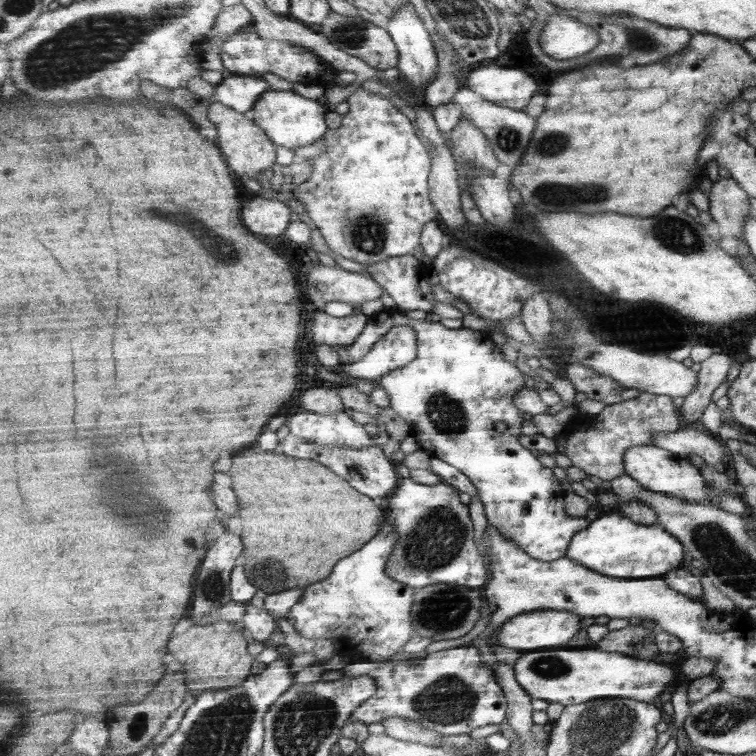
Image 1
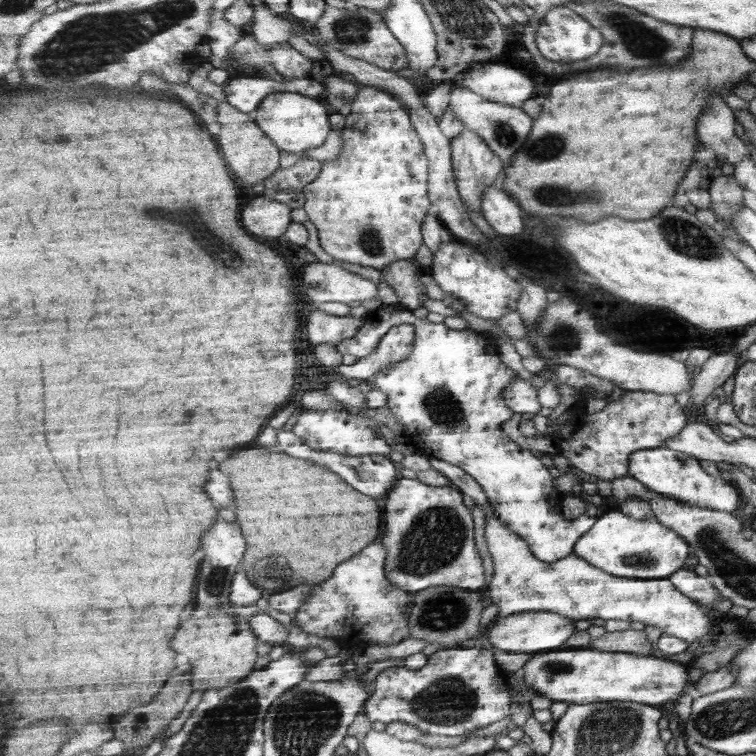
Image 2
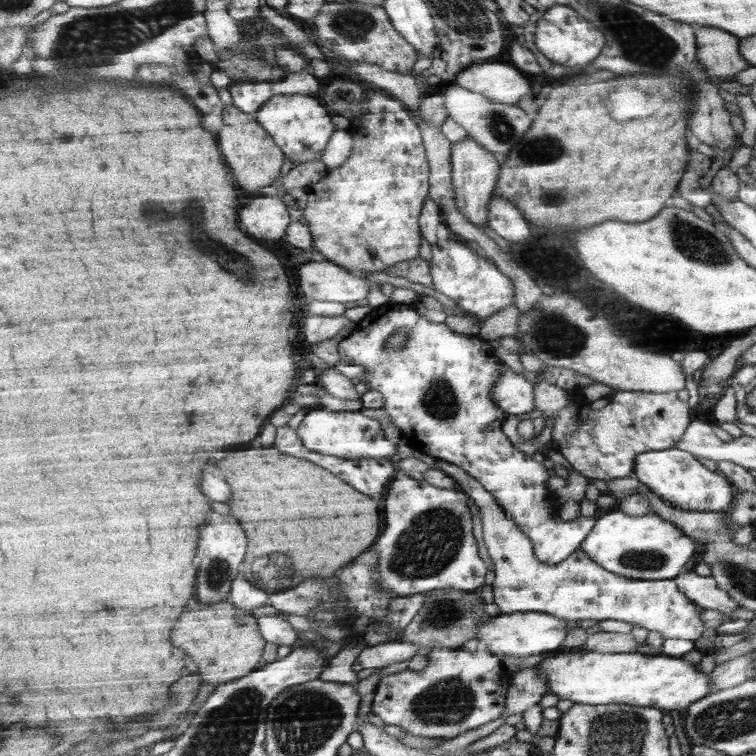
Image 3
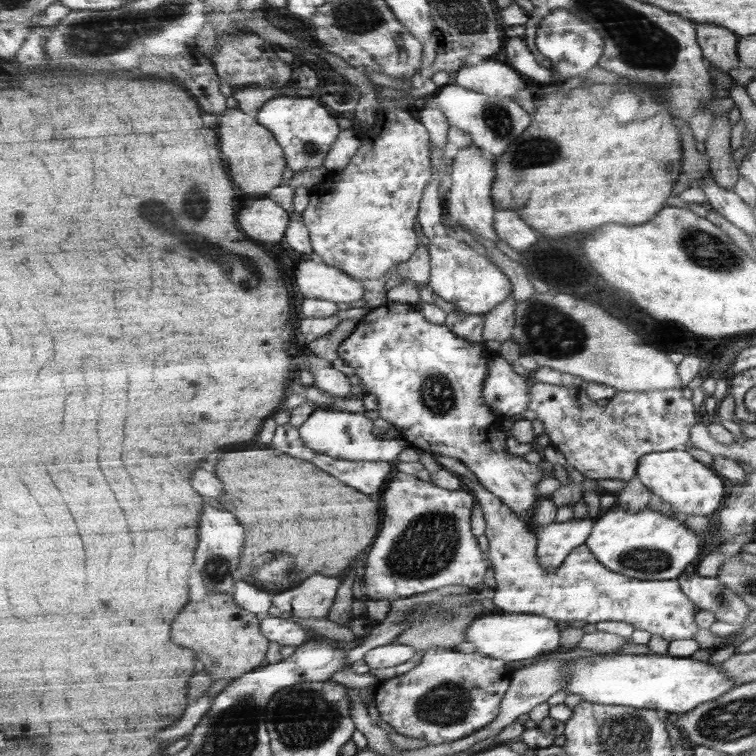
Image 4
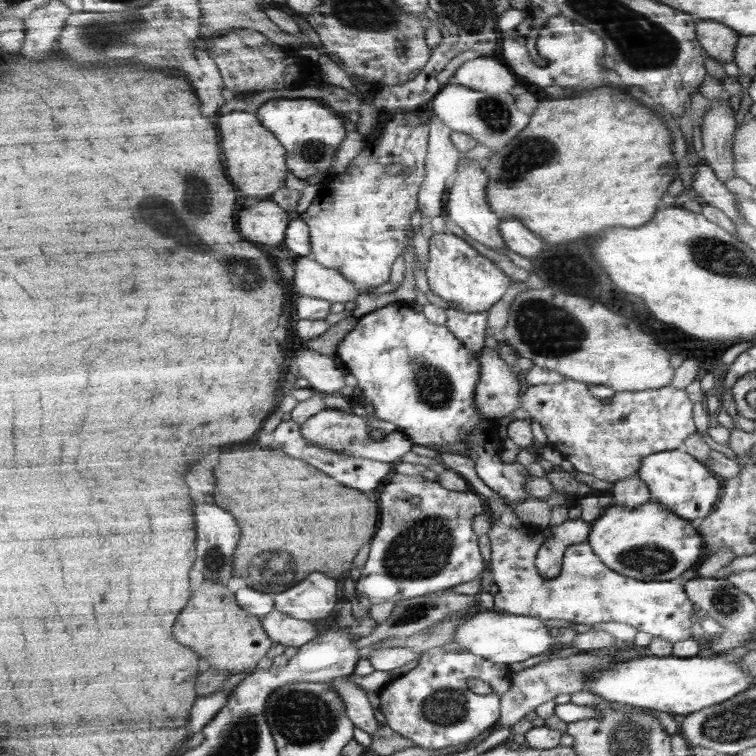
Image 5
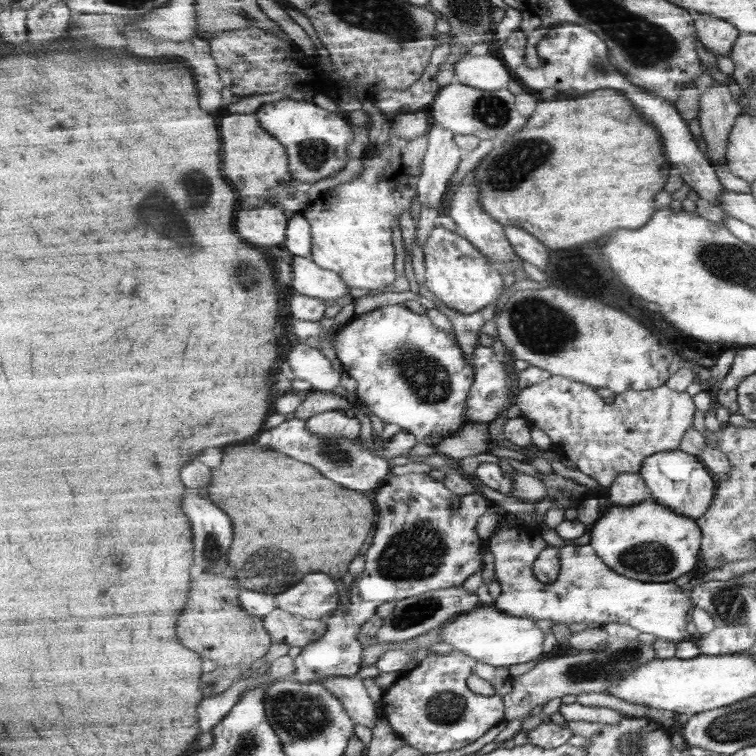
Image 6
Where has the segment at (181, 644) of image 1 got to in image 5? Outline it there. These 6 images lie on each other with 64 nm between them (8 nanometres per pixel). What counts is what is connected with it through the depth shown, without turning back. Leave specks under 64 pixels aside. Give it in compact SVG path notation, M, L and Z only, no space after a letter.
M207 580L200 588L191 603L181 611L181 624L175 626L177 640L197 651L211 668L227 669L231 674L266 664L273 639L265 631L262 619L245 610L237 602L236 592L231 592L225 584Z

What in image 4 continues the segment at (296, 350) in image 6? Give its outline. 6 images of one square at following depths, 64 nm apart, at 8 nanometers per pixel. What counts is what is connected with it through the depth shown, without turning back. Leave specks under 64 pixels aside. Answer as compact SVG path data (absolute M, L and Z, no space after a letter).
M315 354L307 361L307 371L314 378L315 387L320 391L328 392L332 396L349 397L351 396L351 382L349 376L340 371L326 358Z

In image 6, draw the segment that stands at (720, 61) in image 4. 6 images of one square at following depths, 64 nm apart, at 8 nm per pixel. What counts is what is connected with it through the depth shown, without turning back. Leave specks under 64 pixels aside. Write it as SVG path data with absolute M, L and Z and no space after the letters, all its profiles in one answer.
M691 12L691 14L693 14L696 34L701 43L713 54L731 57L733 45L742 33L731 22L723 22L721 18L703 16L697 12Z

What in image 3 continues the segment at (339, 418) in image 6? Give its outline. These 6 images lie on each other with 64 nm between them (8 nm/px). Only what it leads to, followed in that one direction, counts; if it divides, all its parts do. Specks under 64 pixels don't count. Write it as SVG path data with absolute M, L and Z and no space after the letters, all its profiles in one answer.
M314 408L307 414L297 433L309 450L323 455L332 455L341 459L391 459L397 455L396 440L391 442L383 434L384 426L378 422L375 415L363 410L331 411L324 408Z

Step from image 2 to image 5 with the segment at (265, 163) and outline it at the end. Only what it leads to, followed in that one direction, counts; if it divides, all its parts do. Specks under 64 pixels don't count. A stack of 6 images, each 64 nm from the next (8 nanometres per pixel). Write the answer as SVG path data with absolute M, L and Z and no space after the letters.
M235 110L229 114L217 115L217 125L221 131L221 148L225 153L226 170L233 178L233 184L243 196L271 199L271 196L287 186L289 176L287 150L273 131L261 122L256 114Z

